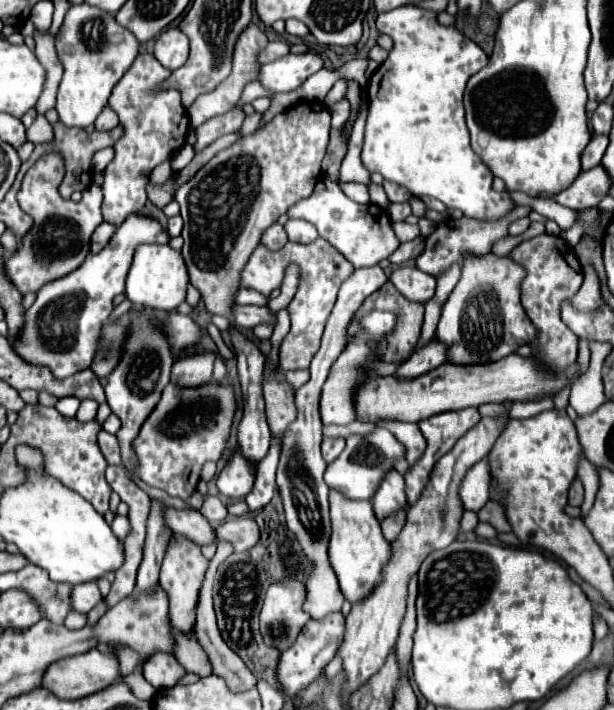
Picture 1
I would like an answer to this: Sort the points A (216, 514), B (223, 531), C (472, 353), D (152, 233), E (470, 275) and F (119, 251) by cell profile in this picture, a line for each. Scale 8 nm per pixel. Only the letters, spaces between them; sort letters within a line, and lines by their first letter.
A
B
C E
D F

